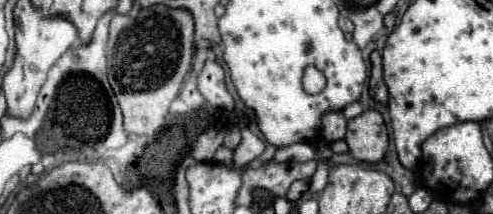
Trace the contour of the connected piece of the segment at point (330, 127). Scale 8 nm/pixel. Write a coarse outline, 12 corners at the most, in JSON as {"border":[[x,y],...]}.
{"border":[[342,110],[322,116],[322,136],[342,140],[348,120]]}

